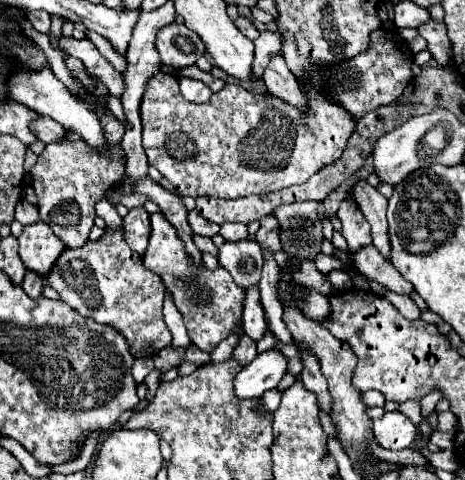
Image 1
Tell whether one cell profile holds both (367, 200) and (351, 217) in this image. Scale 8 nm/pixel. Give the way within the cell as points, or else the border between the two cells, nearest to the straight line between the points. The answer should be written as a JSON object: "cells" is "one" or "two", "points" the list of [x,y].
{"cells":"two","points":[[353,201],[354,205],[360,208],[362,215],[371,225],[373,244]]}

